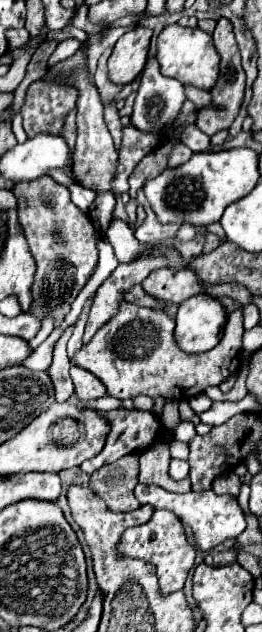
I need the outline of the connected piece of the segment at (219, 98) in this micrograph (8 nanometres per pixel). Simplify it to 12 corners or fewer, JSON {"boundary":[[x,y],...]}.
{"boundary":[[227,18],[213,32],[221,56],[211,108],[195,126],[207,136],[227,130],[245,90],[245,72]]}

